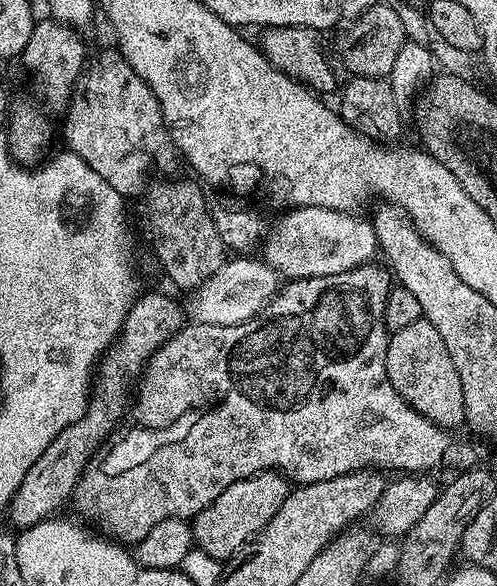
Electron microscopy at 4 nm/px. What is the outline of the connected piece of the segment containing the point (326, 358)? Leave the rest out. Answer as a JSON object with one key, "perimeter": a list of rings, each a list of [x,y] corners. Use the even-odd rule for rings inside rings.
{"perimeter":[[[372,262],[370,264],[362,264],[353,270],[345,270],[341,274],[333,274],[332,276],[314,276],[313,278],[305,278],[304,280],[296,280],[294,282],[287,282],[280,287],[279,291],[275,293],[273,299],[264,306],[260,312],[253,318],[249,318],[240,324],[233,326],[213,326],[212,324],[197,324],[194,322],[188,323],[186,326],[180,328],[177,334],[173,334],[169,339],[155,353],[152,354],[151,359],[147,361],[141,379],[137,384],[137,395],[133,400],[133,412],[140,416],[143,421],[140,424],[135,424],[107,453],[104,454],[103,460],[100,458],[93,458],[87,464],[87,471],[77,482],[75,487],[75,495],[73,497],[73,505],[83,516],[88,516],[91,520],[96,520],[99,523],[98,531],[104,537],[110,538],[124,546],[134,546],[139,544],[145,538],[145,534],[149,534],[149,530],[153,530],[153,526],[157,526],[157,522],[165,522],[165,518],[177,518],[178,516],[184,518],[194,518],[201,510],[205,510],[205,506],[209,506],[209,502],[213,502],[213,498],[217,498],[217,494],[221,494],[229,486],[233,486],[233,482],[244,480],[250,476],[255,476],[258,472],[276,471],[280,474],[286,474],[296,485],[312,484],[313,482],[325,482],[329,478],[337,478],[341,474],[349,474],[355,472],[358,468],[370,468],[374,466],[379,470],[388,470],[387,468],[400,468],[398,471],[403,474],[427,474],[431,471],[430,468],[439,468],[442,464],[452,464],[455,470],[466,470],[468,468],[476,467],[480,463],[479,448],[471,440],[454,440],[452,433],[446,428],[441,428],[437,424],[425,422],[417,410],[413,410],[413,406],[402,396],[397,394],[395,387],[391,385],[391,377],[389,375],[389,365],[387,362],[387,342],[389,339],[389,331],[386,326],[386,304],[387,298],[393,289],[393,276],[390,271],[382,263]]]}

